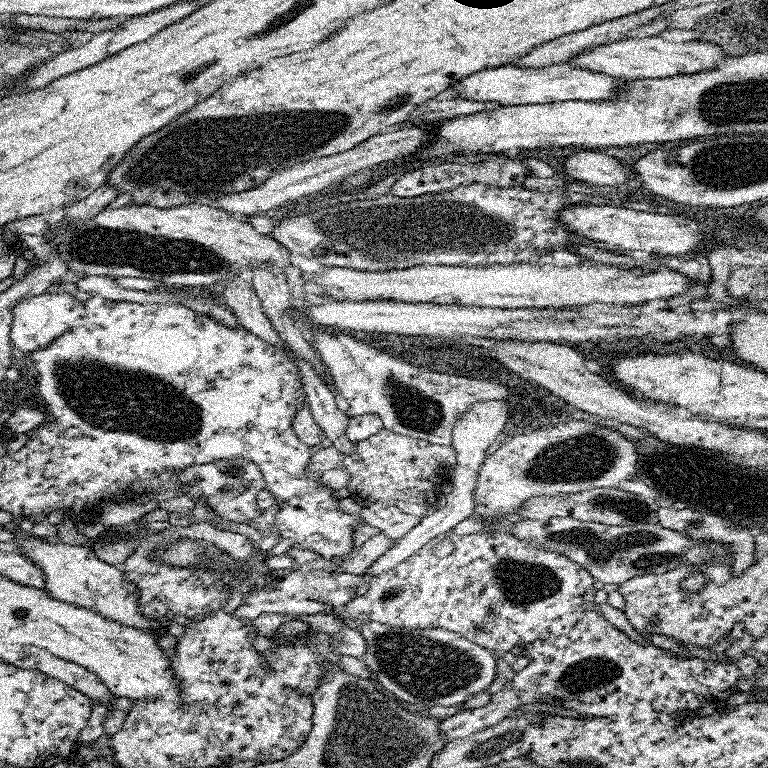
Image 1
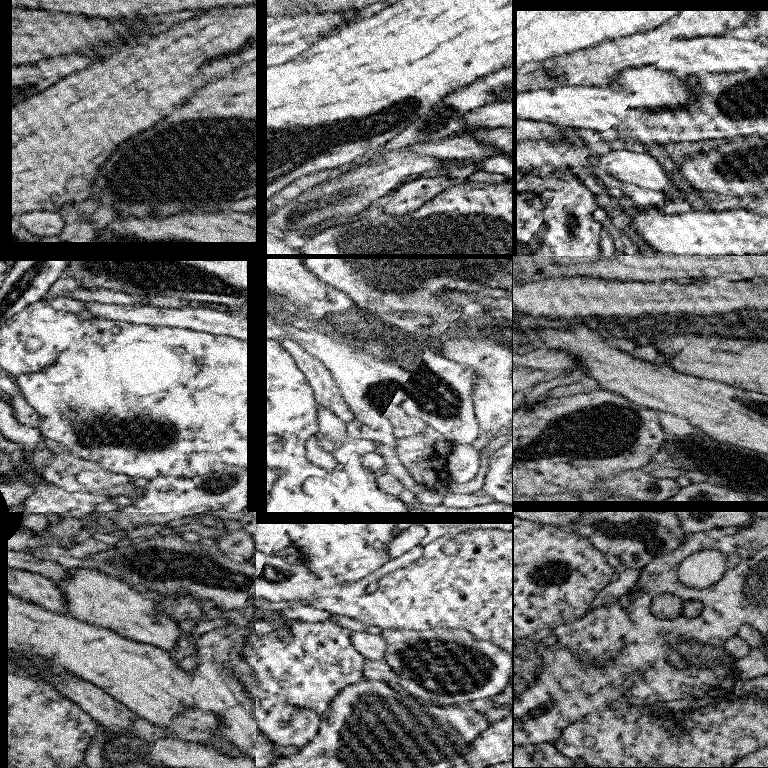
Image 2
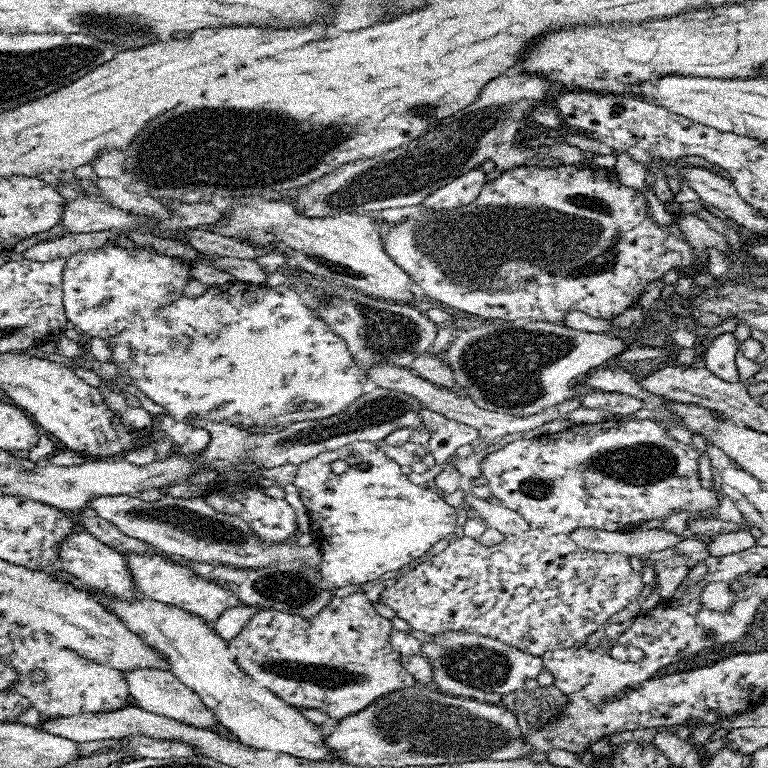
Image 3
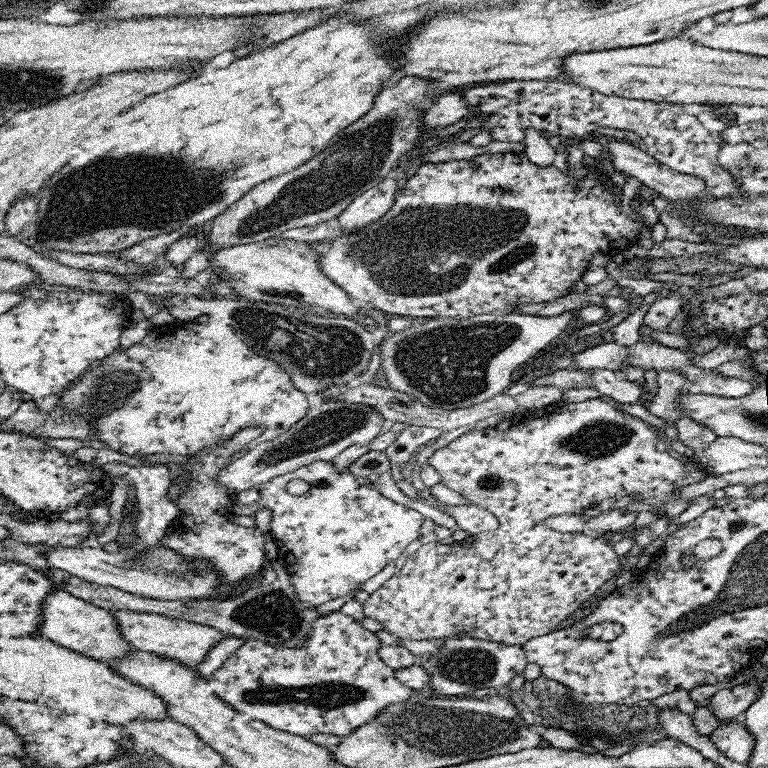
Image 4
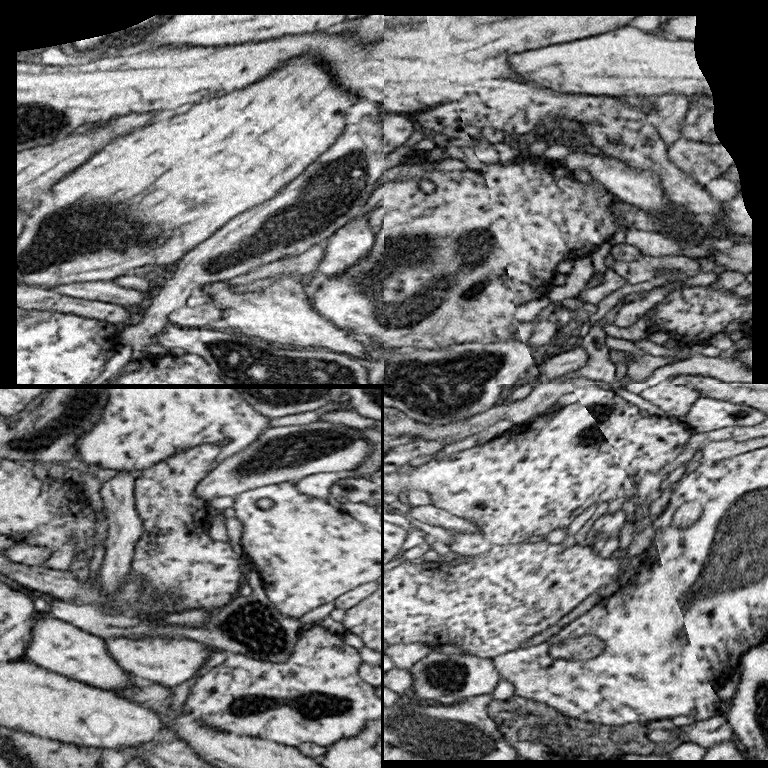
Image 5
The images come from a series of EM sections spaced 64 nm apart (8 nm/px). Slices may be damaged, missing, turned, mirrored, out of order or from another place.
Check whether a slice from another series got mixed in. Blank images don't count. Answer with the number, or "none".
none

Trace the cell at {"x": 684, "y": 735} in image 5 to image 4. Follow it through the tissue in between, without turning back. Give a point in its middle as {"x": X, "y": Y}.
{"x": 731, "y": 703}

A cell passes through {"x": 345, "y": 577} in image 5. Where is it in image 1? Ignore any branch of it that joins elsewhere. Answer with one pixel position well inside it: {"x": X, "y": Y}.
{"x": 129, "y": 375}

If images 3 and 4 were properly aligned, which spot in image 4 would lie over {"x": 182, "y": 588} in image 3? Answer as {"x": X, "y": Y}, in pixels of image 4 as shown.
{"x": 159, "y": 630}

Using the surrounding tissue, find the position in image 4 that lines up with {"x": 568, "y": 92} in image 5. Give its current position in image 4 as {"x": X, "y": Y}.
{"x": 628, "y": 97}

